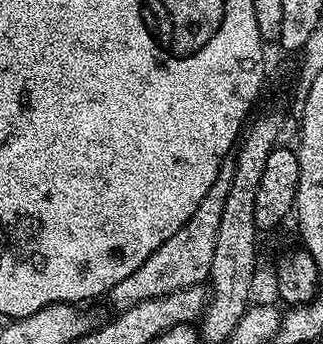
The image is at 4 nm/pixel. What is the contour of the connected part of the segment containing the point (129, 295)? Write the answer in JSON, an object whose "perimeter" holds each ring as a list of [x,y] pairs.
{"perimeter":[[[222,175],[215,185],[200,199],[200,207],[192,211],[192,219],[172,235],[159,249],[152,251],[148,259],[128,279],[116,283],[116,287],[110,290],[108,297],[118,304],[118,307],[134,305],[137,301],[152,299],[160,295],[168,295],[172,291],[187,289],[193,285],[203,284],[210,276],[212,267],[212,255],[216,251],[216,235],[220,227],[220,218],[224,212],[224,199],[228,199],[232,181],[229,176]]]}

